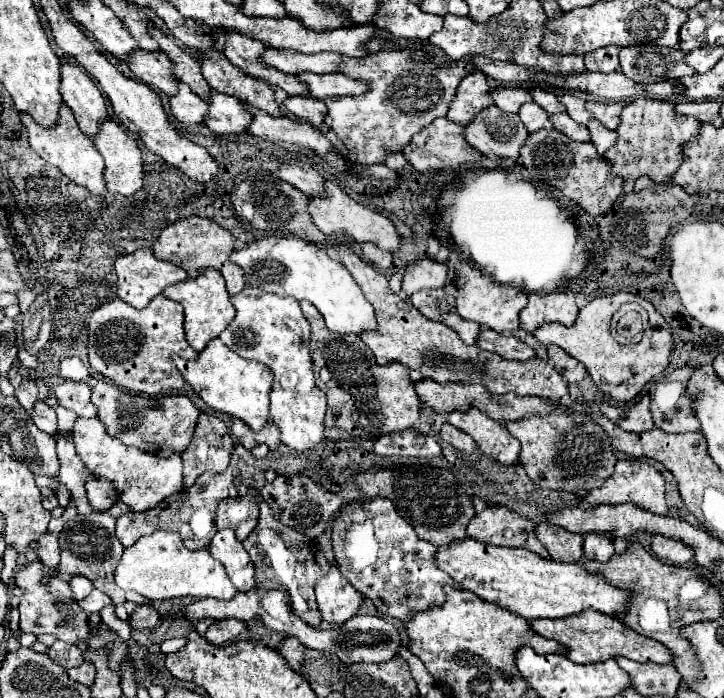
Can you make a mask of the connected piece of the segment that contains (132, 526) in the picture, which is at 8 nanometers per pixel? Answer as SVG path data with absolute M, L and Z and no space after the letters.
M228 467L222 473L206 471L194 481L192 487L172 497L166 497L164 501L160 501L160 505L156 505L156 509L150 509L148 513L126 513L116 517L116 537L124 547L132 547L142 535L154 533L158 529L166 529L166 531L176 531L190 551L200 551L212 541L214 533L218 531L214 523L216 505L222 499L230 497L230 487L234 485L234 481L236 481L236 471L232 467Z

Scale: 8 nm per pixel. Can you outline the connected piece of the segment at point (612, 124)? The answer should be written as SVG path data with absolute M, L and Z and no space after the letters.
M586 101L586 109L600 119L608 129L616 129L620 125L620 113L624 109L624 103L602 103L602 101Z

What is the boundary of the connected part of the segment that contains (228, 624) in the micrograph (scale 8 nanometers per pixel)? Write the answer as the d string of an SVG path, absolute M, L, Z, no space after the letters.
M222 619L214 621L214 625L204 633L204 639L212 645L222 645L228 641L236 641L236 637L246 629L246 623L240 619Z

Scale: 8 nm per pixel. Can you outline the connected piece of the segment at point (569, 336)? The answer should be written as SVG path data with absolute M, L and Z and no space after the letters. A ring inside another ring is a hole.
M616 293L612 297L598 297L580 309L578 319L572 327L564 327L560 323L544 323L534 333L534 337L544 345L554 343L554 345L566 349L574 359L578 359L586 367L588 375L594 379L598 389L616 401L632 401L646 383L656 379L670 365L670 355L674 349L672 329L666 323L666 319L654 309L652 303L648 303L646 299L632 295L632 293ZM634 301L638 301L648 311L648 325L644 329L640 343L620 345L610 335L610 323L612 323L614 313L624 303L634 303Z

